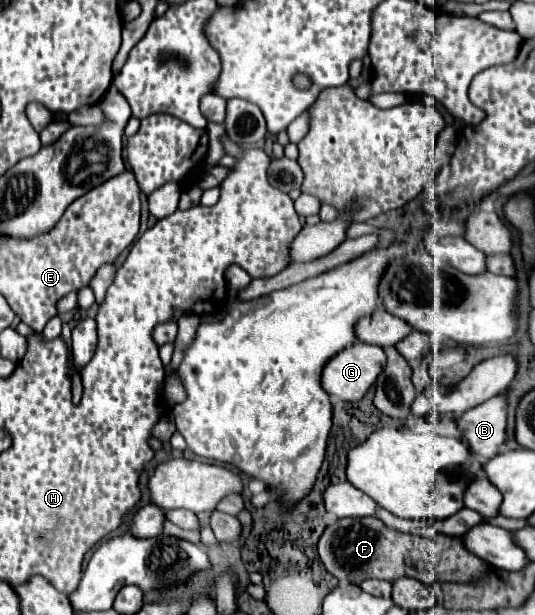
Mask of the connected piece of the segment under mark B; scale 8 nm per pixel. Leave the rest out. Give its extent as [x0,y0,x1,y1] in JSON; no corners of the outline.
[457,391,509,459]

